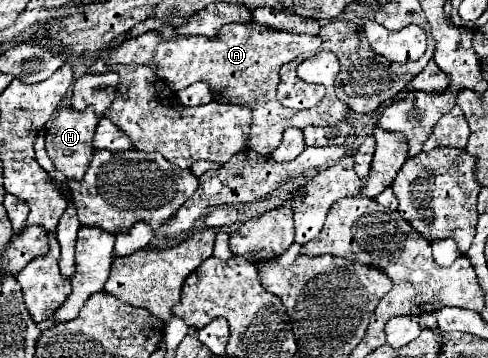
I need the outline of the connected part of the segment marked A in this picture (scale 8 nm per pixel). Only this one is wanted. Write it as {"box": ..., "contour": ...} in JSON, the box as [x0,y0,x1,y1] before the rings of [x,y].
{"box":[90,25,350,155],"contour":[[[224,25],[222,33],[218,33],[218,41],[210,41],[208,37],[174,37],[172,41],[160,39],[156,33],[144,33],[140,37],[128,39],[118,45],[118,49],[104,51],[90,67],[94,73],[108,71],[108,61],[118,63],[148,63],[154,61],[158,67],[158,75],[170,85],[170,89],[180,91],[196,83],[206,81],[214,101],[220,103],[240,103],[252,107],[252,131],[248,149],[270,155],[282,141],[282,131],[286,127],[308,127],[308,125],[338,125],[348,119],[350,109],[334,95],[326,93],[326,97],[312,109],[296,111],[284,107],[276,101],[276,85],[278,71],[284,61],[292,61],[304,53],[316,53],[320,47],[320,37],[314,35],[292,35],[292,33],[270,33],[270,29],[262,29],[260,25]]]}

